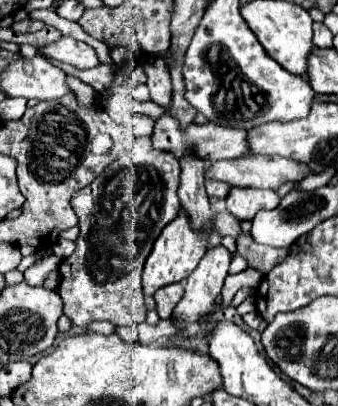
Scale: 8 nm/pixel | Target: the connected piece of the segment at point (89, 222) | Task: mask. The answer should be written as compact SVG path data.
M151 136L137 138L137 144L125 156L119 156L113 164L109 164L89 186L75 192L71 198L71 206L79 218L79 238L75 252L61 260L59 274L61 284L57 288L63 298L63 312L71 318L75 326L87 328L93 320L109 320L115 326L137 326L145 320L145 304L141 292L141 272L143 264L151 252L153 242L161 234L163 226L171 222L179 212L179 160L173 154L165 154L165 150L155 150Z

